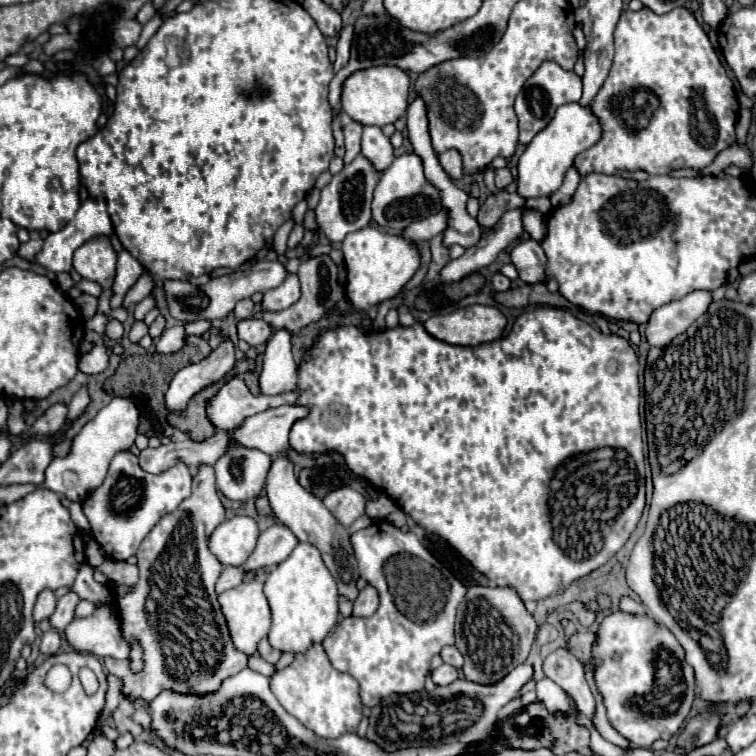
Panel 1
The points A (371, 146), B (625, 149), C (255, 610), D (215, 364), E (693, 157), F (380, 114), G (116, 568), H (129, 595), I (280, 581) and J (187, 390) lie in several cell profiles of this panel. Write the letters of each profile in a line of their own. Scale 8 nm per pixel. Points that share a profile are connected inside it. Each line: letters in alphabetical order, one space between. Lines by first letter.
A
B E
C
D J
F
G
H
I

